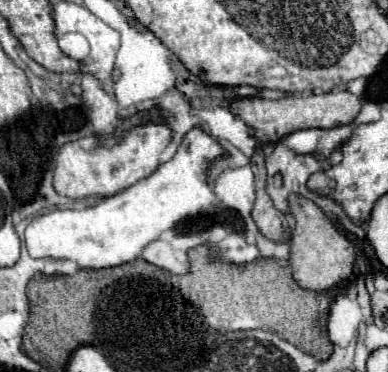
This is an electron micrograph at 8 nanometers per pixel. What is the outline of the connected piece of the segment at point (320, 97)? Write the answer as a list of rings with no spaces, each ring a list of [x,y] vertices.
[[[335,89],[331,93],[309,93],[309,95],[287,95],[285,99],[271,101],[263,97],[255,99],[239,99],[231,105],[231,113],[237,113],[247,125],[253,125],[265,141],[277,141],[277,137],[285,137],[285,133],[293,133],[299,129],[311,129],[311,127],[337,127],[337,125],[349,125],[357,113],[361,111],[361,99],[349,93],[347,89]]]

